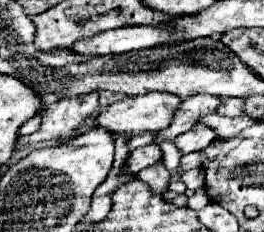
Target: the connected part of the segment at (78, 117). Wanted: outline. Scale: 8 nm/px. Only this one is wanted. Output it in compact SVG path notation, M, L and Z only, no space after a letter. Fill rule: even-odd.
M83 94L79 98L61 98L51 106L43 106L41 110L41 128L31 134L23 136L19 144L41 144L53 142L61 144L61 138L67 138L73 128L77 128L93 110L99 106L97 94Z

